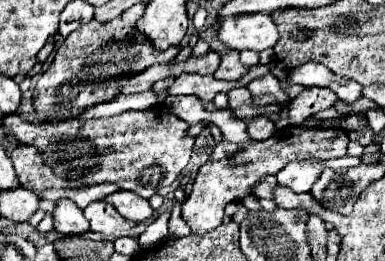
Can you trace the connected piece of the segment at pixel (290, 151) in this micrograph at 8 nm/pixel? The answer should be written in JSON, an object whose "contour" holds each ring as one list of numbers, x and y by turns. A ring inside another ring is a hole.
{"contour":[[169,96,165,106,173,110,179,118,185,122,211,122,223,132,223,140,227,142,237,142,243,146,243,150,235,158,225,158,225,160,209,160,205,166,201,166,191,196,183,202,181,214,183,220,191,226,193,234,203,236,215,226,221,226,223,216,225,216,225,206,229,202,239,202,243,196,251,194,251,186,269,174,277,174,281,168,285,168,287,162,291,160,301,160,301,158,321,158,329,160,331,152,347,152,349,136,341,128,305,128,305,126,285,126,277,130,271,138,263,142,255,142,249,138,245,124,241,120,235,120,231,110,213,110,207,112,203,110,201,104,197,104,199,98,195,96],[183,108,183,110,181,110],[187,114,187,116,185,116],[193,118,193,120,191,120]]}

